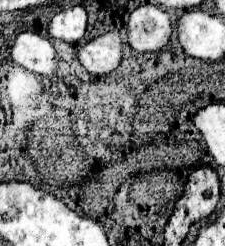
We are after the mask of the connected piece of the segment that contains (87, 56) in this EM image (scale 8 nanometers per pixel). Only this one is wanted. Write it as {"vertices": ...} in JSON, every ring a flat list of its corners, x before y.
{"vertices":[[119,31,103,33,79,49,81,65,93,75,107,75,115,71,123,57,123,37]]}

